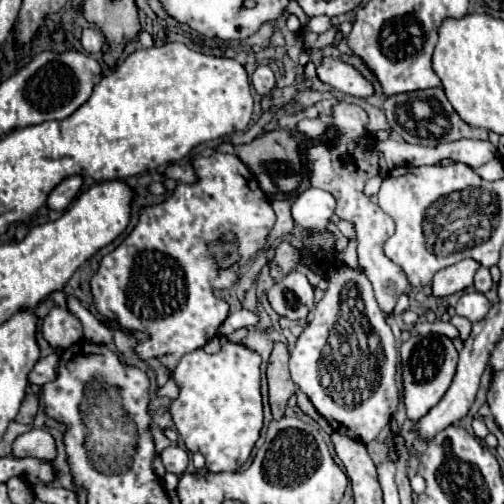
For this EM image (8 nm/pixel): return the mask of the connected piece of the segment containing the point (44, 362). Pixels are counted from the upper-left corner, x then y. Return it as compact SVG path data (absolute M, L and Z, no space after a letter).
M56 353L40 359L40 361L34 365L34 369L30 371L30 375L28 375L30 383L42 387L44 383L52 381L52 379L56 377L56 367L58 367L58 357L56 357Z

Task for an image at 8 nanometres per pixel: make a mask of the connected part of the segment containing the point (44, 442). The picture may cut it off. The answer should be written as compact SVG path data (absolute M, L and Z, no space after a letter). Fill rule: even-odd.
M30 429L22 435L18 435L12 443L12 455L14 457L34 457L42 461L50 461L56 457L56 445L48 431L44 429Z

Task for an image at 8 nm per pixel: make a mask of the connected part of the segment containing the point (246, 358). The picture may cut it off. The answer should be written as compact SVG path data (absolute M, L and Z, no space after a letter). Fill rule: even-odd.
M224 337L220 341L222 341L222 351L216 355L206 355L204 349L196 349L194 353L188 353L182 357L178 367L174 369L174 379L180 385L180 395L170 405L174 425L180 437L184 439L186 449L202 453L206 459L206 469L210 473L240 469L250 457L250 451L254 443L258 441L260 429L262 429L260 355L238 343L228 343Z

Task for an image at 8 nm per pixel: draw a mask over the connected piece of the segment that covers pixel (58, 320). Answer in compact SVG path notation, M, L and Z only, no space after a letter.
M54 307L42 319L40 331L52 349L66 349L82 339L82 323L66 307Z

